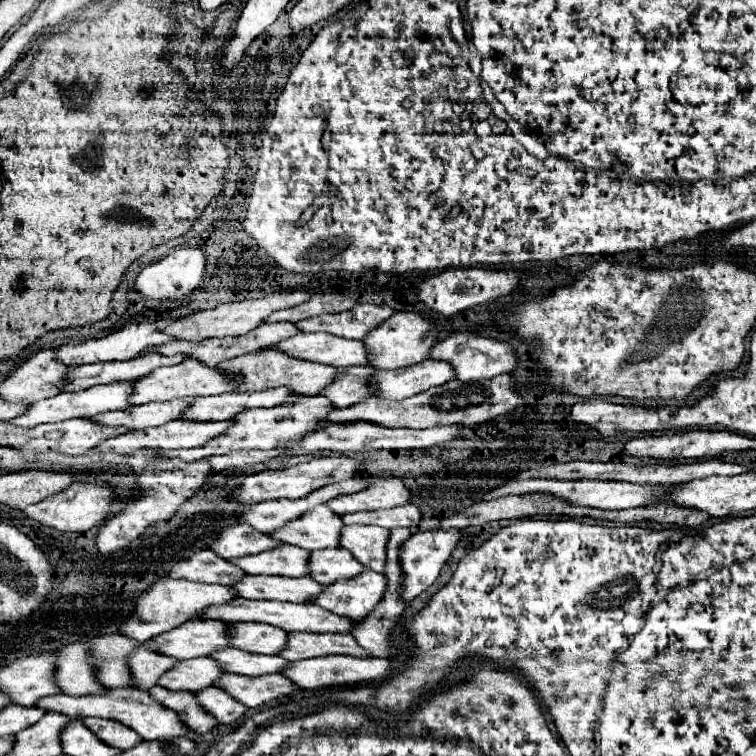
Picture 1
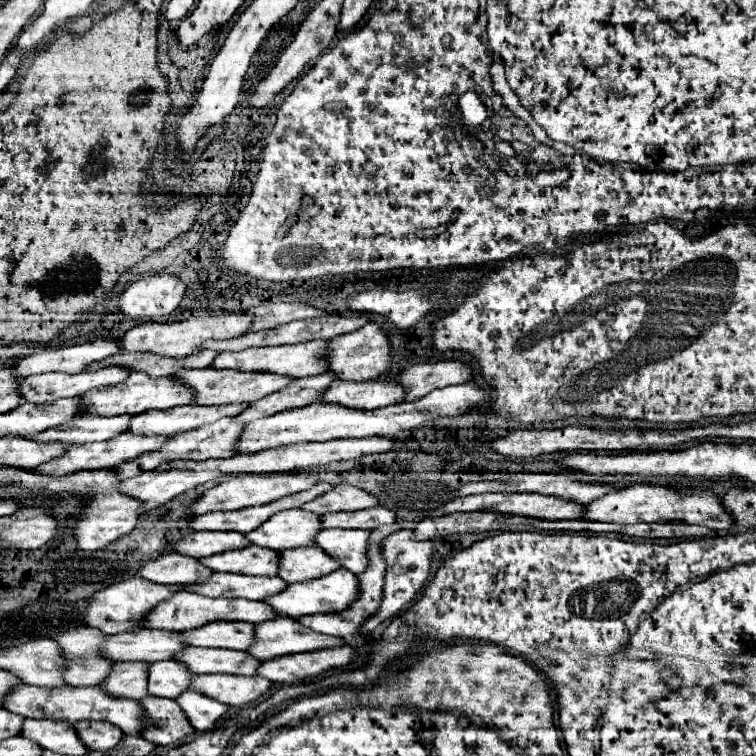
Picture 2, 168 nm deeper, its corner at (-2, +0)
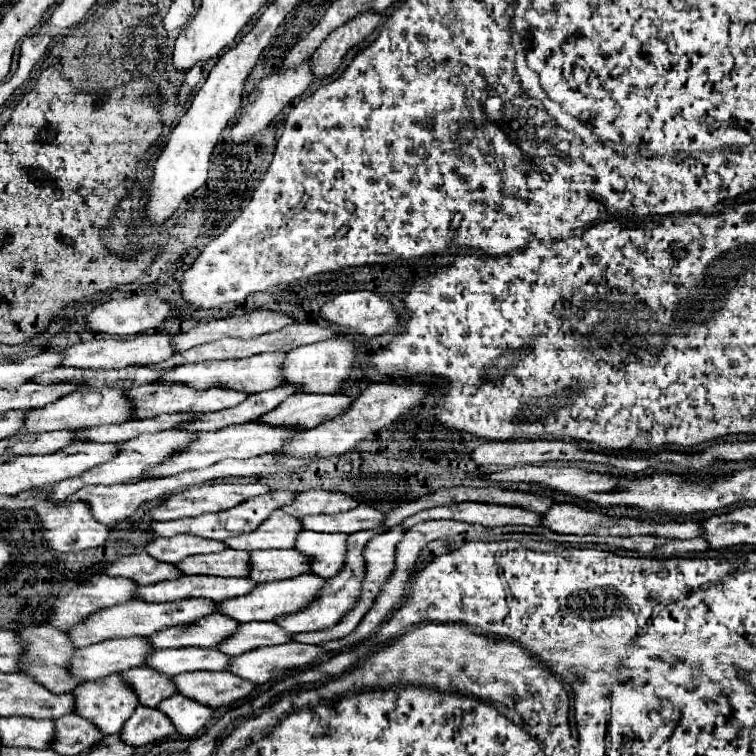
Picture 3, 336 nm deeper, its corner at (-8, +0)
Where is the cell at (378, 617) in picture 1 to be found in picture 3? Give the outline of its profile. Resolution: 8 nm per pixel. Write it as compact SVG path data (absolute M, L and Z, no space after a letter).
M382 528L380 530L360 530L352 536L348 536L348 554L346 554L346 560L344 560L344 570L340 570L340 574L336 574L336 578L328 580L328 586L324 586L324 594L320 594L320 598L316 598L316 602L310 602L304 610L300 610L296 614L288 614L286 618L274 618L274 622L278 626L284 626L284 630L288 630L290 634L324 630L324 628L332 628L336 622L340 622L340 618L344 614L348 614L348 610L356 604L360 588L362 588L364 570L366 570L362 550L364 550L366 542L380 532L382 532Z

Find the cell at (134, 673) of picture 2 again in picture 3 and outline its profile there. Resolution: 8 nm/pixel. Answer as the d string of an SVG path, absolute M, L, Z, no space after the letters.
M110 674L96 682L84 682L84 684L76 686L70 694L74 698L74 714L80 714L82 718L92 720L92 724L96 724L96 728L102 734L120 734L124 722L130 718L132 710L136 710L136 706L138 706L136 694L122 680L120 674Z

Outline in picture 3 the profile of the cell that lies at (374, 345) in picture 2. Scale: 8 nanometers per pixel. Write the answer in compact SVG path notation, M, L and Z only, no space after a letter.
M338 336L324 342L300 346L296 350L290 350L282 362L282 384L298 386L302 392L312 394L334 394L342 388L344 380L350 374L354 362L354 346L352 336Z

